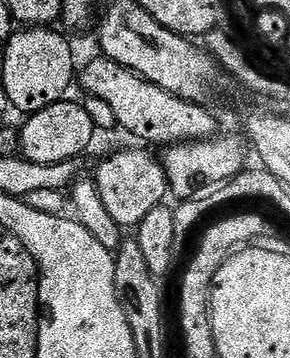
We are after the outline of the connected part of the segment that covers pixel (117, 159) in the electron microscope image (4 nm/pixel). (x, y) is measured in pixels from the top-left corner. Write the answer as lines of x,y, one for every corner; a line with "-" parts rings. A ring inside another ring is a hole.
136,149
140,150
120,150
117,154
110,155
94,174
94,181
106,211
110,212
110,216
122,228
139,226
141,220
155,206
161,205
167,199
164,197
169,197
170,194
161,159
151,158
147,149

